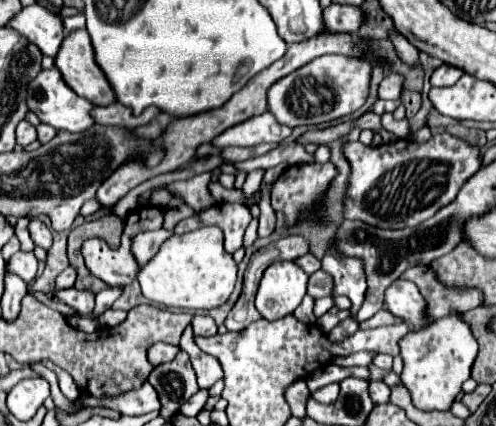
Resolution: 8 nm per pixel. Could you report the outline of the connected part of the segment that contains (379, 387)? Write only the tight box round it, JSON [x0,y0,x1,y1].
[368,382,390,404]

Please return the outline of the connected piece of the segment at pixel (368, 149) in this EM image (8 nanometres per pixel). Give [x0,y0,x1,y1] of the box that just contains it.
[342,134,480,230]

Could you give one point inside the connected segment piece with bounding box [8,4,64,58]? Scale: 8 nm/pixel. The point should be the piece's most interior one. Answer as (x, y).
(42, 28)

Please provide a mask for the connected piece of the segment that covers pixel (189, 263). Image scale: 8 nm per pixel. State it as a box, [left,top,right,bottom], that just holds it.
[138,226,236,310]

